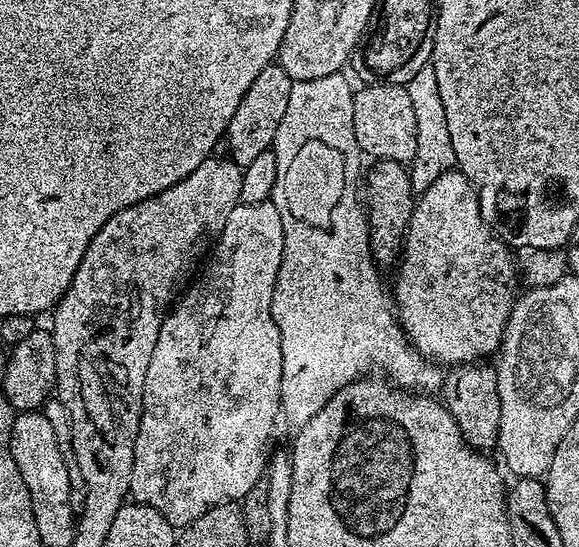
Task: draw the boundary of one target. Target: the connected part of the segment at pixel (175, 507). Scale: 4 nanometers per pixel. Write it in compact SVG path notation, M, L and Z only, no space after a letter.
M270 201L265 203L239 202L233 209L233 213L229 213L229 221L225 221L225 229L221 229L219 238L214 244L205 266L198 272L194 282L178 296L174 306L163 316L161 333L157 333L157 345L153 345L153 357L149 357L149 369L145 373L143 412L135 442L130 498L134 502L144 503L157 509L157 513L164 515L171 522L171 526L176 529L188 527L193 521L197 521L197 517L201 517L206 511L217 505L243 500L249 493L249 489L260 486L261 480L264 478L269 458L267 442L270 441L271 434L275 431L275 419L277 423L280 418L279 398L281 397L281 377L283 376L281 333L273 321L271 302L282 260L283 230L281 229L281 213L277 213L277 205Z

